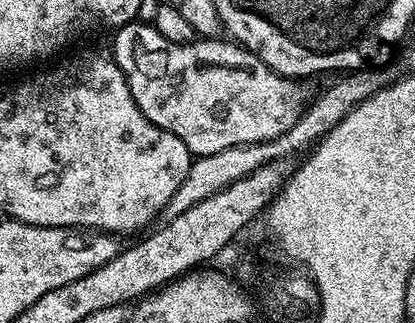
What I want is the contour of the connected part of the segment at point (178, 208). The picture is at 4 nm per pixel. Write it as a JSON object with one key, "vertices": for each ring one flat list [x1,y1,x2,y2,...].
{"vertices":[[369,68,354,70,339,77,342,79,328,87,321,98,316,98,313,102,311,99,300,114,300,119,286,132,282,132,282,136,278,136,274,140,235,146,226,148,222,152,199,155,193,161,190,172,186,172,186,180,182,180,178,192,174,192,174,196,168,202,168,207,164,209,163,221,170,222,176,216,182,216,182,212,186,212,186,208,194,208,194,204,222,192,230,184,250,176,250,172,262,168,268,162,296,156,299,150,307,151,309,148,315,147,316,143,326,137,347,114,354,112,354,108,358,108,358,104,370,100,370,96,374,96,384,87,392,85,394,75,390,71,391,69,388,68]]}

